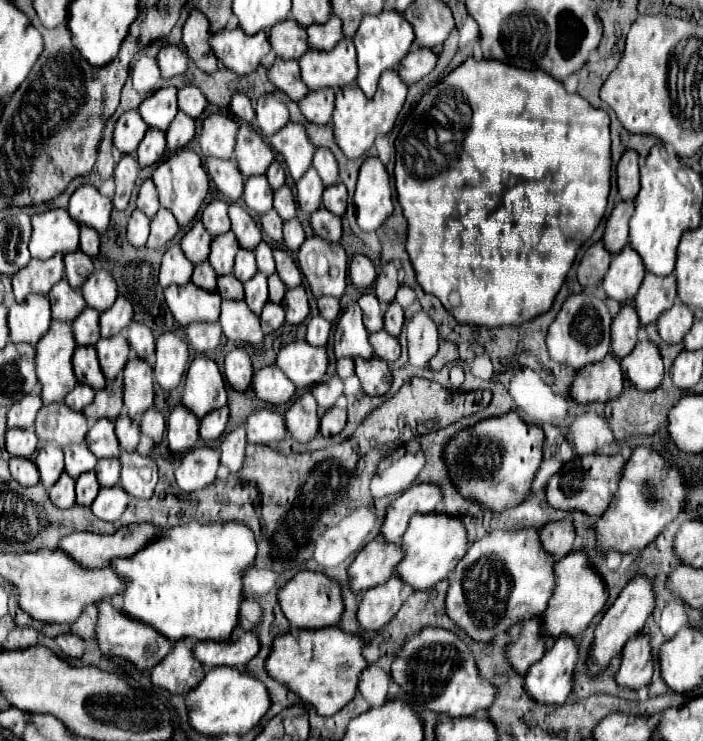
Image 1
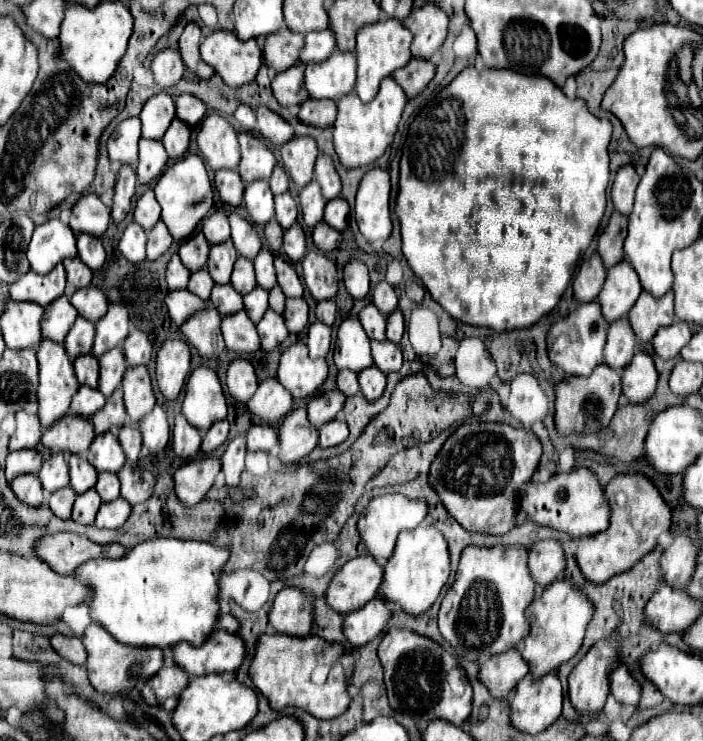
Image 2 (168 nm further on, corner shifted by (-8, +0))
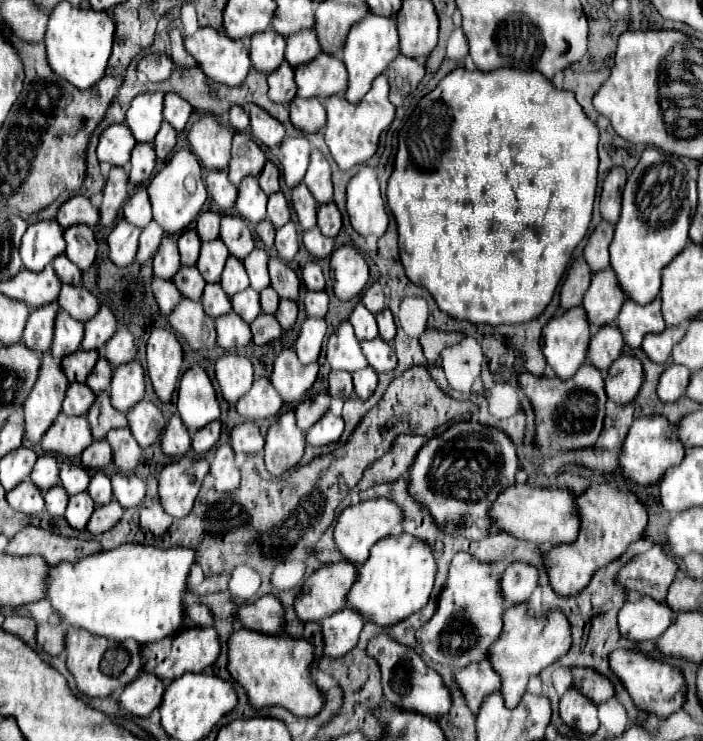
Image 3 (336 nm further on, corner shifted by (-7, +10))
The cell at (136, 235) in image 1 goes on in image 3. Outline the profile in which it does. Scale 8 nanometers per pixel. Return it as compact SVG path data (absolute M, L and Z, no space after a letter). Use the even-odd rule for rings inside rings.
M120 219L116 223L116 227L112 229L112 233L108 235L112 263L116 263L120 267L130 265L136 257L136 251L138 251L138 237L140 237L140 229L136 229L128 221Z

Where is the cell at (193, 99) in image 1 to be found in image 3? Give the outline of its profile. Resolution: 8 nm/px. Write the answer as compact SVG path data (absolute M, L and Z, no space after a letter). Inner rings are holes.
M168 93L164 97L164 119L172 123L178 131L186 127L190 113L192 113L192 105L188 105L188 101L178 93Z

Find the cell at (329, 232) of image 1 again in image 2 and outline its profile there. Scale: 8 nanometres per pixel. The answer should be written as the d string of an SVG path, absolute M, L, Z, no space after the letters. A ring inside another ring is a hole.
M323 221L311 231L311 239L313 239L315 247L321 249L323 253L329 253L329 251L333 251L333 249L337 249L341 245L341 233L333 231Z

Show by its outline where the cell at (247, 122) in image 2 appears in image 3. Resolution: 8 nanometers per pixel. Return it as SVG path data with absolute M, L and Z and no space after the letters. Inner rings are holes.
M232 105L232 109L230 109L230 123L232 123L232 127L236 131L246 131L250 127L250 117L244 111L242 105Z

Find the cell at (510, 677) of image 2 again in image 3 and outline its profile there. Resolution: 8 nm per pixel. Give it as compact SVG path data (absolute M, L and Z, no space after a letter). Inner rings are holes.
M488 659L482 661L474 661L472 665L464 667L462 671L454 673L460 689L464 691L464 697L472 709L472 713L478 713L482 701L500 689L502 685L502 677L500 673L494 671L492 663Z

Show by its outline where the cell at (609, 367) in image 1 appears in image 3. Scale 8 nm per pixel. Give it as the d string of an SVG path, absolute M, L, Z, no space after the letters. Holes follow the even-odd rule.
M586 363L578 369L572 379L560 377L538 377L532 373L520 373L520 387L528 395L536 411L536 443L544 449L544 455L550 457L560 449L578 449L592 447L602 431L606 415L606 391L602 371Z

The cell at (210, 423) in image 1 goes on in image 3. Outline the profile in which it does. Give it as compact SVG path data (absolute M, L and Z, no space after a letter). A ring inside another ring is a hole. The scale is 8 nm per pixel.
M212 421L208 423L204 429L200 429L194 437L192 437L192 449L196 453L206 453L210 451L216 441L220 439L220 429L222 429L222 423L220 421Z

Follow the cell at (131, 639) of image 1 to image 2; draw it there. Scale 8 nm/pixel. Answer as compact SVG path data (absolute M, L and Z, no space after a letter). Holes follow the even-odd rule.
M91 623L83 633L83 645L87 651L87 675L95 691L99 693L119 693L129 691L137 683L153 677L163 665L163 651L159 647L129 647L117 643L101 625Z

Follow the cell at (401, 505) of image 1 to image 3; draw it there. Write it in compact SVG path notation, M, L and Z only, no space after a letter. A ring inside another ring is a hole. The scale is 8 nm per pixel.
M376 497L376 499L360 501L356 505L348 505L342 511L334 529L336 547L344 555L344 559L352 561L354 565L362 565L370 557L368 551L372 549L372 545L380 537L388 537L390 533L396 533L402 527L402 521L404 521L404 511L394 499L388 499L388 497Z

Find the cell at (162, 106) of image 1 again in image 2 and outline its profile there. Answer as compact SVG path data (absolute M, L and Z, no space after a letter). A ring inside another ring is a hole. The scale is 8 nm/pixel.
M167 93L153 95L139 115L141 119L141 137L145 139L161 139L167 131L169 123L175 119L175 103Z

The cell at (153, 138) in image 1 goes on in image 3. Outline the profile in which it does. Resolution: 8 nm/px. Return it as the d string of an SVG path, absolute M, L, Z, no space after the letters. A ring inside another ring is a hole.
M136 143L130 159L130 183L140 185L150 179L156 167L156 151L152 143Z

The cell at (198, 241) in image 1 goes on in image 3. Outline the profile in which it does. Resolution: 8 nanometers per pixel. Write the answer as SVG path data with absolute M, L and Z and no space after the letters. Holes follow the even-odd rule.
M186 229L178 239L178 247L180 247L182 265L196 265L200 257L200 237L196 229Z

